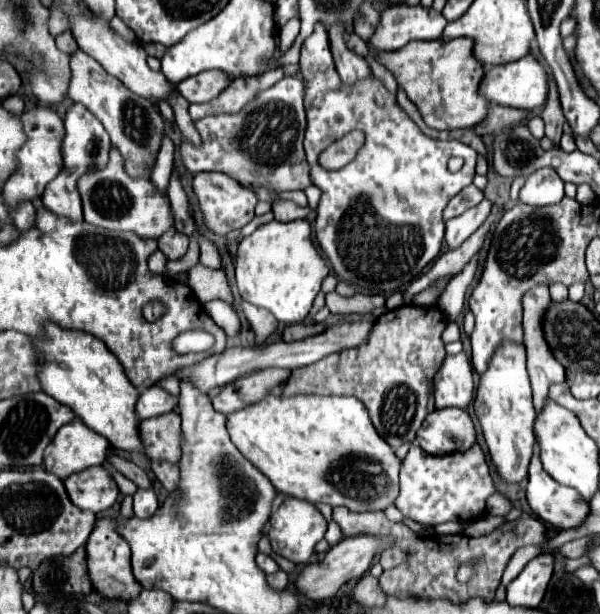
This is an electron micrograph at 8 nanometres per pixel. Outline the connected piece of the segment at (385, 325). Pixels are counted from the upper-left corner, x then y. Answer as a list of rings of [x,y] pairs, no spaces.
[[[403,305],[383,313],[371,331],[367,343],[347,347],[325,359],[291,371],[283,395],[325,393],[353,395],[363,401],[377,433],[393,447],[415,441],[423,419],[435,409],[433,375],[445,359],[441,333],[447,327],[447,315],[439,307]]]

